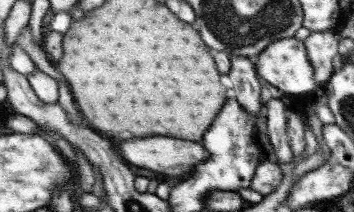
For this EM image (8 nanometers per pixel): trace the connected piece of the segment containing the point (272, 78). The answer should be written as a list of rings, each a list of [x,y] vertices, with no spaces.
[[[294,38],[273,41],[257,54],[255,72],[282,94],[300,97],[317,84],[303,42]]]

